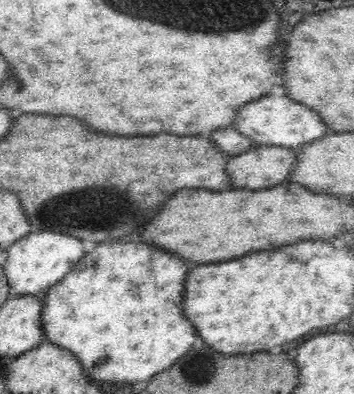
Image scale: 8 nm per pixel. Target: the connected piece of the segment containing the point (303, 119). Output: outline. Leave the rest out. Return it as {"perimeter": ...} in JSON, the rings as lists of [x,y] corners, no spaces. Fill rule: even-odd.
{"perimeter":[[[264,97],[260,101],[250,103],[238,115],[236,125],[244,135],[254,140],[255,146],[280,146],[297,150],[332,133],[316,111],[292,101],[290,97]]]}

